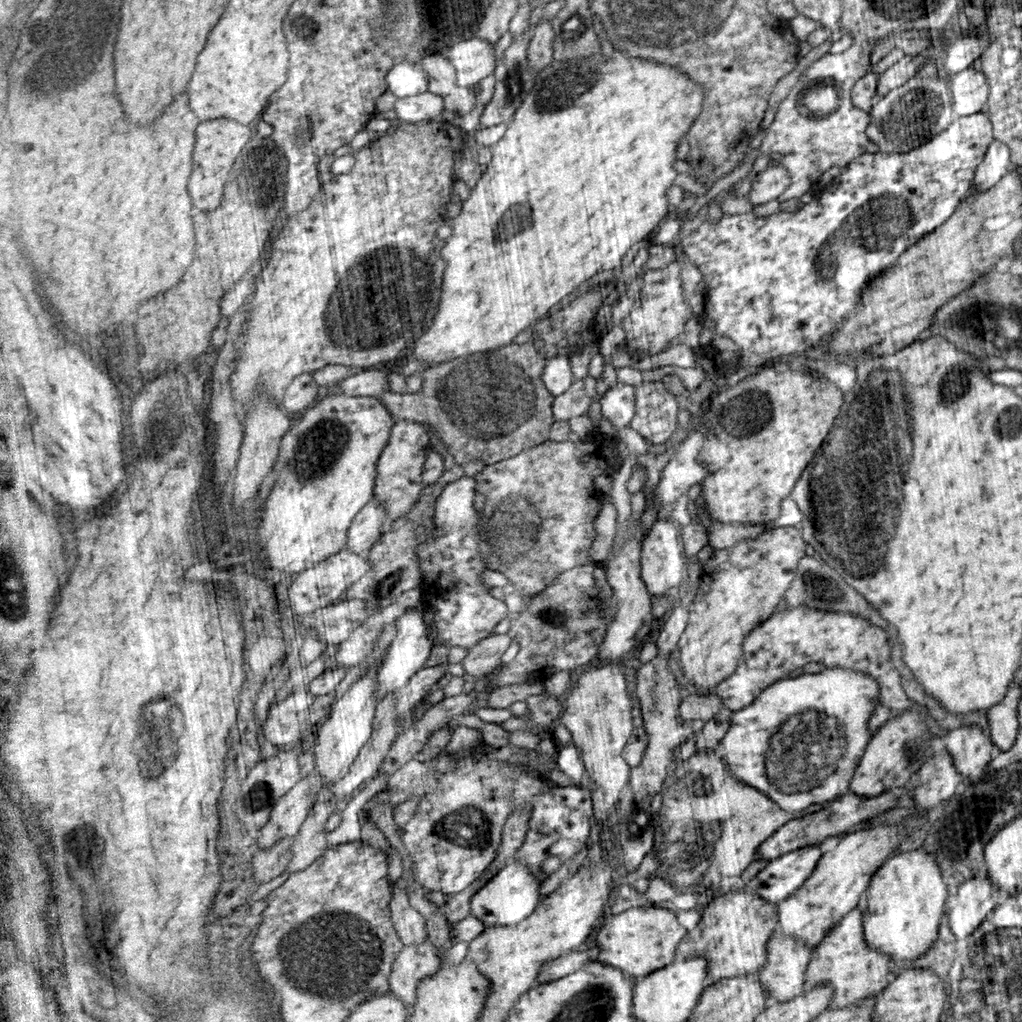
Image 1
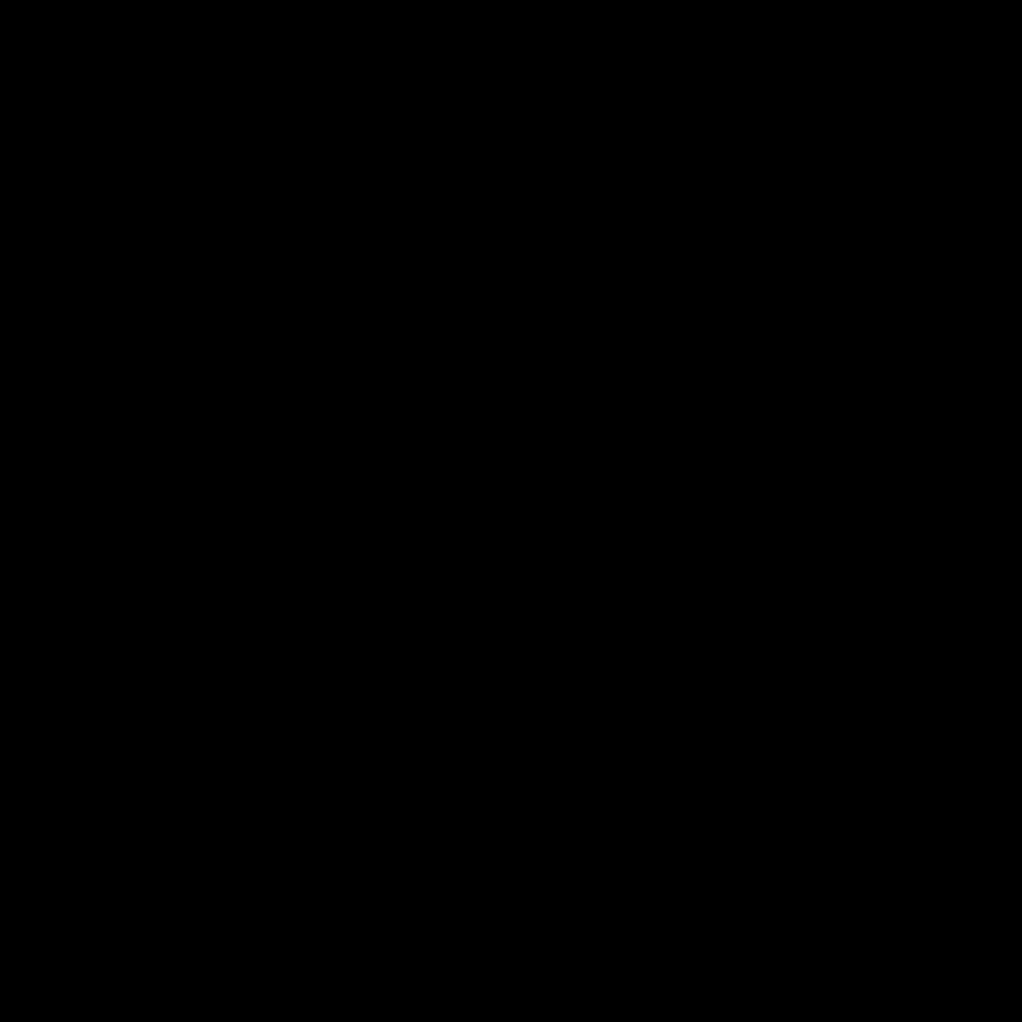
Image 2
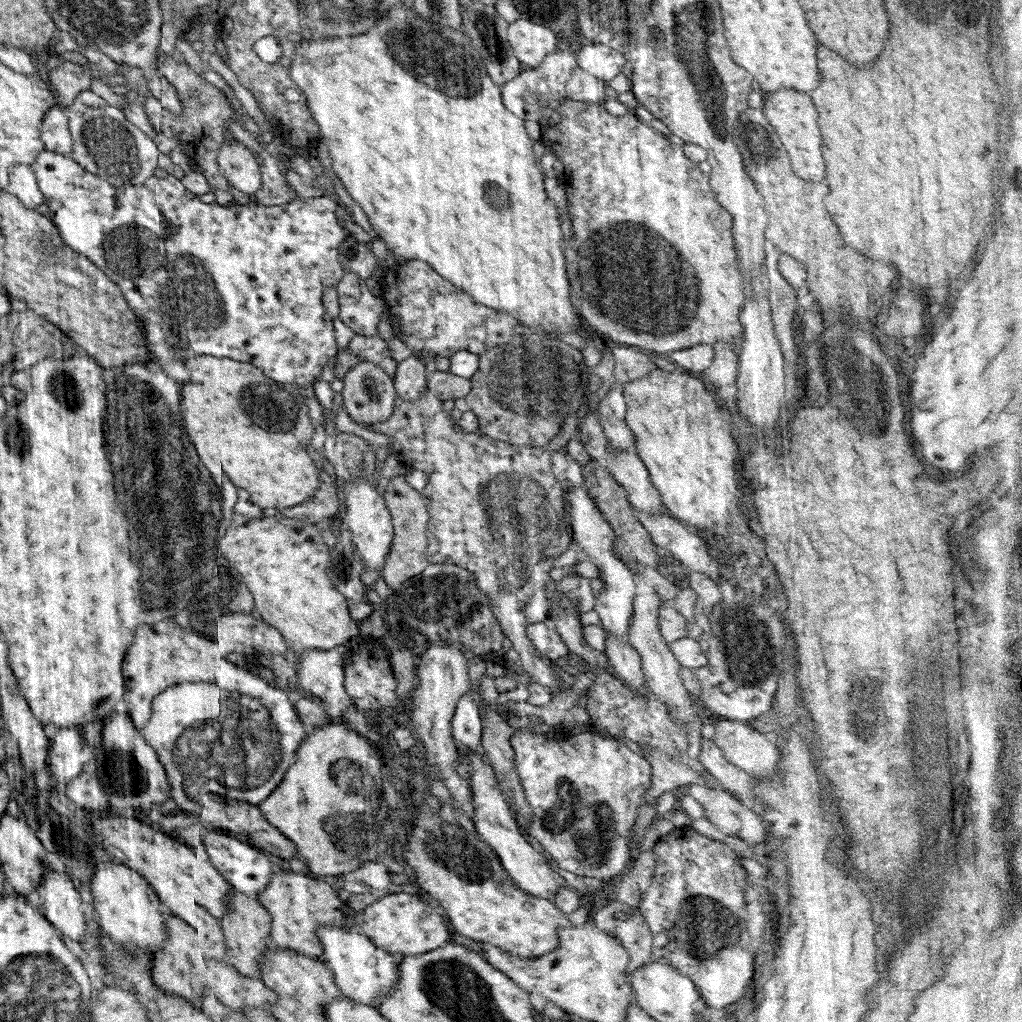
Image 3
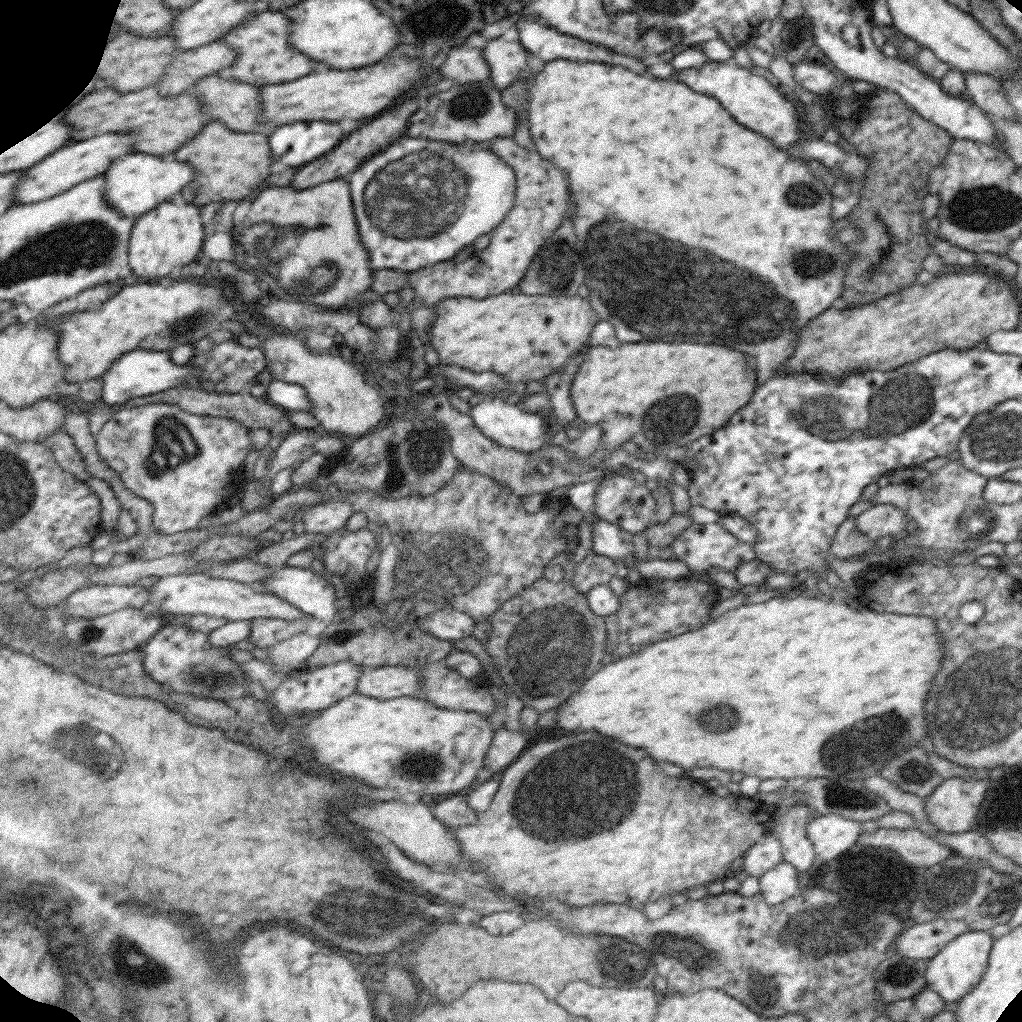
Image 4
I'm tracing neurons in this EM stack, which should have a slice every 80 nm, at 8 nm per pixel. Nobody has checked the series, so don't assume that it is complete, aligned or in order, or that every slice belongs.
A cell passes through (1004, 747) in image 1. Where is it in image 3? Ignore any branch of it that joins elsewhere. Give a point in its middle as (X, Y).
(33, 746)

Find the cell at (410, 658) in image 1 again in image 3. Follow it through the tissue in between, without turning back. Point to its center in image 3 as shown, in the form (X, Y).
(614, 604)

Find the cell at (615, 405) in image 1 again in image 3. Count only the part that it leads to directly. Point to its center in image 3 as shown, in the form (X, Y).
(411, 380)

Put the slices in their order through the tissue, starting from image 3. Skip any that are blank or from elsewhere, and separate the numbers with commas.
3, 4, 1

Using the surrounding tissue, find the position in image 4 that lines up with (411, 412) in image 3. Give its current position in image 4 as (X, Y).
(594, 527)

